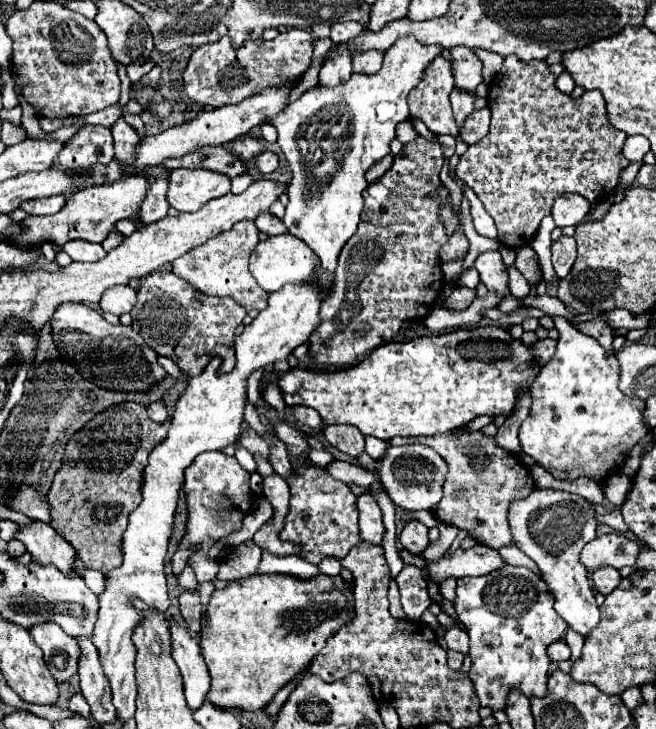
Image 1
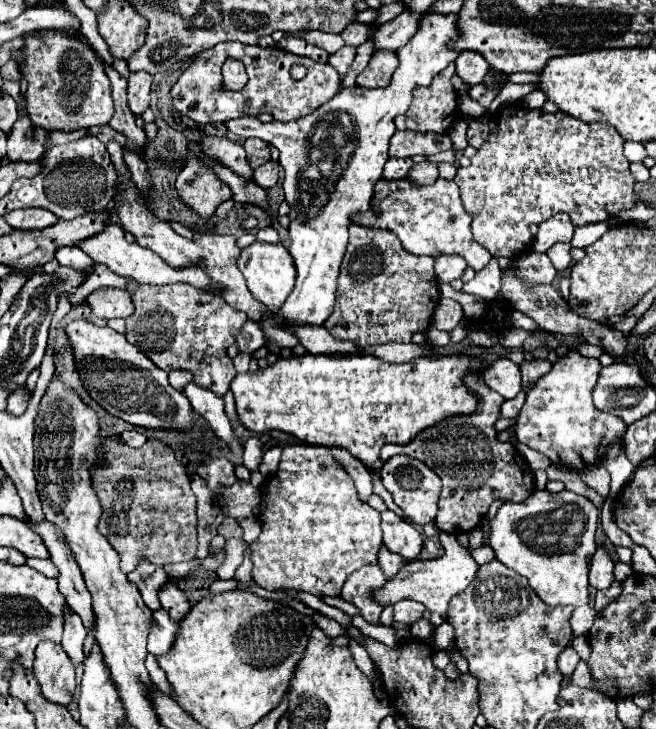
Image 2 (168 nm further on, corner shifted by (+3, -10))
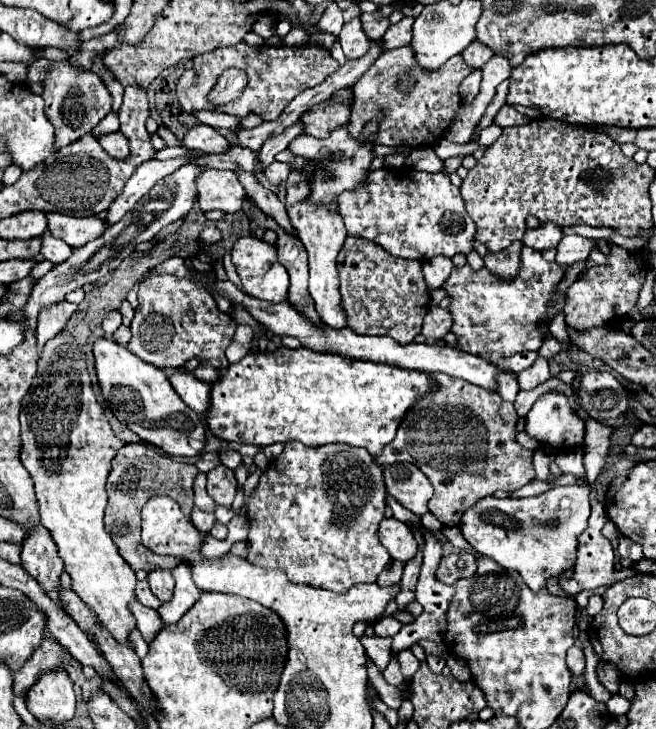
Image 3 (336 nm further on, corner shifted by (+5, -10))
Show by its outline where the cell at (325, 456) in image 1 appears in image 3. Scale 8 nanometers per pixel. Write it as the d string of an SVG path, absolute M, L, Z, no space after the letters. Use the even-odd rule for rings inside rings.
M384 519L380 523L378 529L378 537L380 543L388 549L388 553L392 555L392 559L396 561L410 561L416 551L418 551L418 543L414 539L414 533L410 531L410 527L406 527L404 523L400 523L398 519Z

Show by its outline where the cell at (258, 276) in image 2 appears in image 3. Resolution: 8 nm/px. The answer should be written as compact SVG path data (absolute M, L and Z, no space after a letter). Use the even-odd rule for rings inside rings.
M252 235L240 237L232 247L232 263L242 281L242 289L248 295L254 295L254 297L270 301L270 303L280 303L282 299L288 299L288 271L278 261L274 245L258 239L258 237L252 237Z

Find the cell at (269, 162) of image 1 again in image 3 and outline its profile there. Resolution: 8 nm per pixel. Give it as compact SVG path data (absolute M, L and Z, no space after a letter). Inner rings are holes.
M274 161L274 163L266 169L266 177L268 177L274 185L284 183L290 173L292 173L292 167L286 165L286 163L278 163L278 161Z

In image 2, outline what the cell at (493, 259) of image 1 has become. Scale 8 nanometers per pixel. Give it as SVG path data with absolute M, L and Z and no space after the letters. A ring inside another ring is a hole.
M442 177L430 187L412 187L404 179L400 181L380 179L374 189L372 207L366 213L356 215L354 221L366 227L382 227L394 231L402 241L404 249L414 255L430 255L430 257L460 255L476 273L482 271L490 261L488 251L472 237L470 231L472 217L462 207L458 185ZM376 213L380 215L376 217Z

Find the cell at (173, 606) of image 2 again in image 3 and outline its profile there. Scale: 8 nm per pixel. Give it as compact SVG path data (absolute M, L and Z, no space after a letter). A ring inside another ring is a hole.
M158 569L158 571L150 571L148 573L148 583L152 593L164 603L172 597L174 591L174 577L168 569Z

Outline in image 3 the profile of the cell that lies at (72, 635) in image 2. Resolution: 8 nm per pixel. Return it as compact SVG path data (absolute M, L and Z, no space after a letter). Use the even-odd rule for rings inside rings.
M38 525L38 529L34 529L34 531L28 531L28 535L30 535L30 537L24 541L24 549L22 549L22 567L26 567L26 571L44 587L44 591L46 591L58 605L62 605L60 599L58 599L56 589L60 587L60 573L64 571L64 567L62 567L62 559L60 559L58 553L56 553L56 545L54 545L54 541L50 539L50 533L44 529L44 525Z

